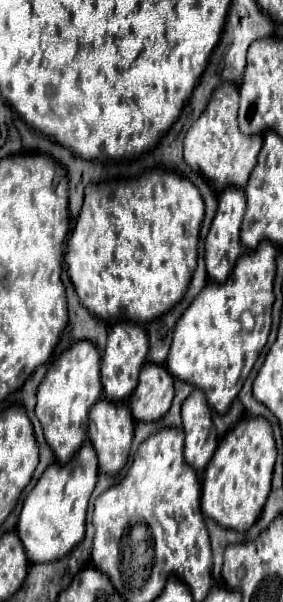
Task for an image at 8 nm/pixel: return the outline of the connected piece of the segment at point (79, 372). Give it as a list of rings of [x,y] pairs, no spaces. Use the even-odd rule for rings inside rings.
[[[78,340],[58,356],[38,386],[36,416],[44,428],[44,438],[52,448],[58,464],[66,464],[86,440],[88,412],[100,394],[100,352],[92,342]]]

